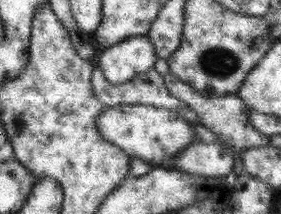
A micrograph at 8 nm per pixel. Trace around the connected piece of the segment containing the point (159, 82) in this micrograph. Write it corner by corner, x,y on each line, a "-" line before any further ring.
98,67
91,71
91,92
103,105
142,104
173,111
189,110
189,103
169,94
162,77
156,71
141,73
123,84
109,84

